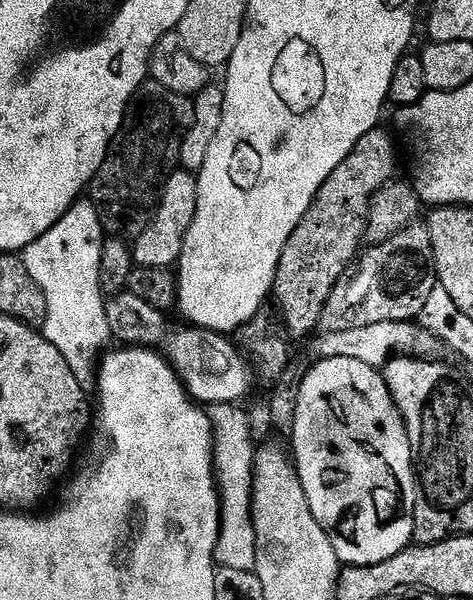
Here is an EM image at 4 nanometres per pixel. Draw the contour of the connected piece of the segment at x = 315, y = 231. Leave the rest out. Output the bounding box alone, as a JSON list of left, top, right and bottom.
[271,129,398,340]

